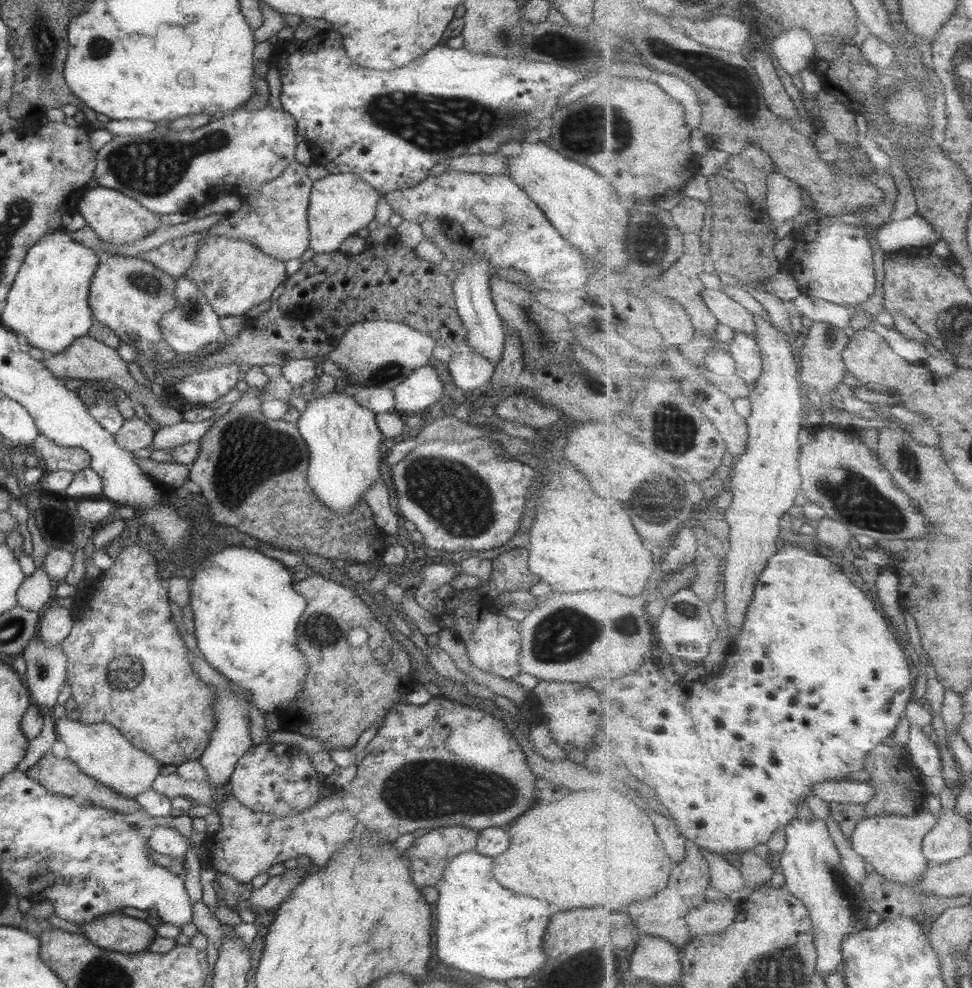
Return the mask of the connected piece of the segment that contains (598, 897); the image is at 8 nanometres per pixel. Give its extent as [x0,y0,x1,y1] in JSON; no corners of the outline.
[491,787,677,910]

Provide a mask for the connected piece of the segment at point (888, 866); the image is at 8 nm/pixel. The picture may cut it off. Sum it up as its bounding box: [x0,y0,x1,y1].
[852,809,938,887]

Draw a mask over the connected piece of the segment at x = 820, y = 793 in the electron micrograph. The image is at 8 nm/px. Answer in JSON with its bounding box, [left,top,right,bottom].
[812,781,876,804]

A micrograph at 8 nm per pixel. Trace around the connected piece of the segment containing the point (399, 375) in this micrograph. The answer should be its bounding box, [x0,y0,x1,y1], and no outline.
[326,320,435,389]

